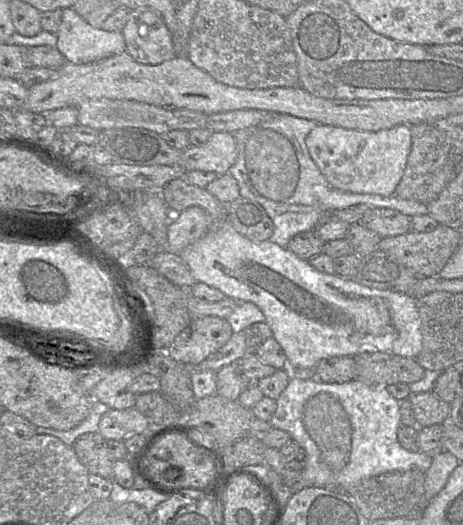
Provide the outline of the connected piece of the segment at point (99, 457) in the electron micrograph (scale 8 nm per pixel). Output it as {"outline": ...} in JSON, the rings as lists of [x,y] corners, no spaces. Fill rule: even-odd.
{"outline":[[[99,432],[83,434],[73,449],[90,474],[113,479],[114,459],[107,448],[107,440]]]}

